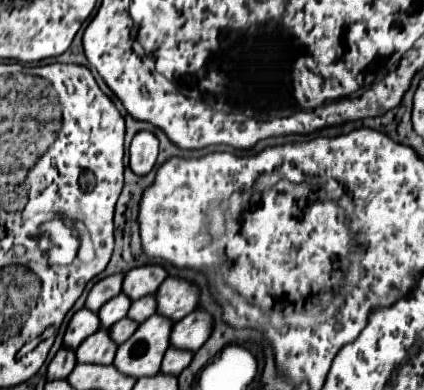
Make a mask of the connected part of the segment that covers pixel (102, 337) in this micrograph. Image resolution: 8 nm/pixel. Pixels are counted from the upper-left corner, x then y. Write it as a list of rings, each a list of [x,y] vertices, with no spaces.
[[[101,328],[91,334],[81,346],[77,348],[77,362],[91,362],[91,364],[111,364],[117,352],[117,344],[111,342],[109,330]]]

